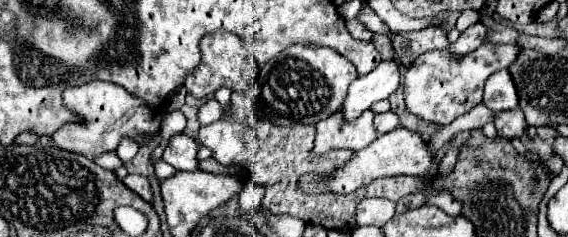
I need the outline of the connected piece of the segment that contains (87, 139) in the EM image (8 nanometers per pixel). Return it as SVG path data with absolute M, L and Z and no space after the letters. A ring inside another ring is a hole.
M91 81L81 87L69 87L63 93L63 101L71 111L81 115L85 119L83 125L69 123L61 127L55 135L51 135L53 143L65 151L79 153L85 157L95 157L107 151L115 151L119 141L123 137L135 139L139 145L145 143L143 133L147 133L147 141L151 135L159 133L159 123L161 123L161 113L153 113L141 99L129 95L123 87L107 81Z

